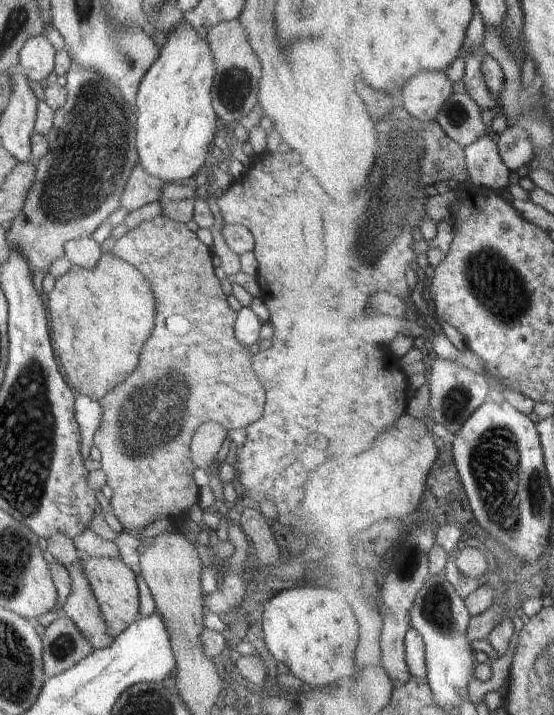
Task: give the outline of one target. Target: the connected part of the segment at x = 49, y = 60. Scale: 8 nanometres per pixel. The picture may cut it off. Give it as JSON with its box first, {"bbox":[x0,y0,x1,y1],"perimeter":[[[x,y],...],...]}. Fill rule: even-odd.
{"bbox":[18,34,56,82],"perimeter":[[[45,34],[28,38],[18,56],[23,74],[30,81],[41,82],[54,72],[56,50]]]}

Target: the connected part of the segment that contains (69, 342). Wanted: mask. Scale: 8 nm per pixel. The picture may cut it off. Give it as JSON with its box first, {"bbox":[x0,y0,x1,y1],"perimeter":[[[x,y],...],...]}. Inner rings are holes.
{"bbox":[47,252,154,402],"perimeter":[[[104,252],[94,270],[72,265],[65,275],[55,280],[54,288],[47,295],[51,338],[54,339],[53,347],[58,352],[58,358],[72,386],[90,400],[99,402],[108,390],[114,390],[122,384],[122,378],[130,376],[130,372],[138,364],[138,352],[148,340],[154,326],[154,300],[150,286],[130,262],[114,256],[112,252]]]}

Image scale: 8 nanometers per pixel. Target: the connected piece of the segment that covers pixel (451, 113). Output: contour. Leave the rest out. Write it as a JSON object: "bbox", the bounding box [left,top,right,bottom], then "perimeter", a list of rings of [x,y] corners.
{"bbox":[437,93,488,149],"perimeter":[[[454,93],[444,105],[437,121],[450,138],[467,149],[484,136],[488,136],[488,127],[482,120],[482,112],[480,104],[470,96],[470,93]]]}

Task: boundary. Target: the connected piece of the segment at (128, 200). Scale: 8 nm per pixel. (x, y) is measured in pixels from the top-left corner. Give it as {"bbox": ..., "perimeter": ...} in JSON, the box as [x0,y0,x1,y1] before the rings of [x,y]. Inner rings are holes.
{"bbox":[121,164,166,211],"perimeter":[[[140,164],[136,165],[132,170],[132,176],[130,176],[126,188],[122,190],[121,211],[133,211],[146,204],[161,200],[160,190],[166,183],[160,178],[150,176]]]}

